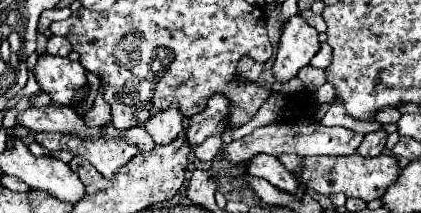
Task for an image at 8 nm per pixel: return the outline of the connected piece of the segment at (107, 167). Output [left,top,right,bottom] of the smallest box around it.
[35,132,139,177]

